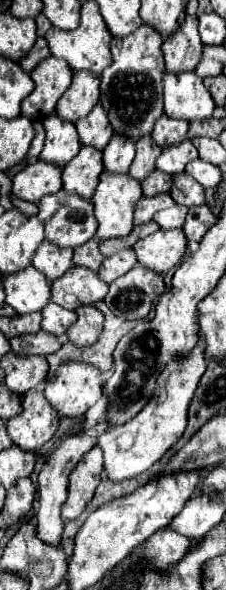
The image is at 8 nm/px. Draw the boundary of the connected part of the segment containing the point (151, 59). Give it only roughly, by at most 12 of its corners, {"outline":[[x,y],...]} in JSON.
{"outline":[[141,25],[111,43],[101,105],[139,139],[163,115],[163,37]]}

